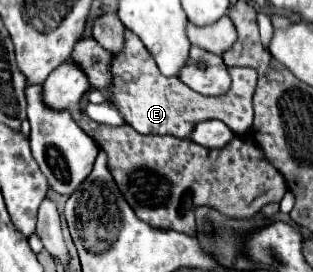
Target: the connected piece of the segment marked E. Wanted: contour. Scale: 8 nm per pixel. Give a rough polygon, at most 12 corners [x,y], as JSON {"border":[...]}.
{"border":[[137,35],[109,63],[107,101],[143,135],[189,137],[253,123],[257,71],[231,67],[231,89],[203,97],[157,71]]}

